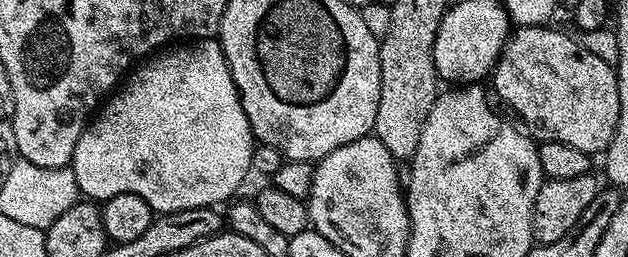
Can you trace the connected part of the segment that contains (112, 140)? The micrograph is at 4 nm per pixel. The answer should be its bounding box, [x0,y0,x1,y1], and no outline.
[69,38,257,214]

